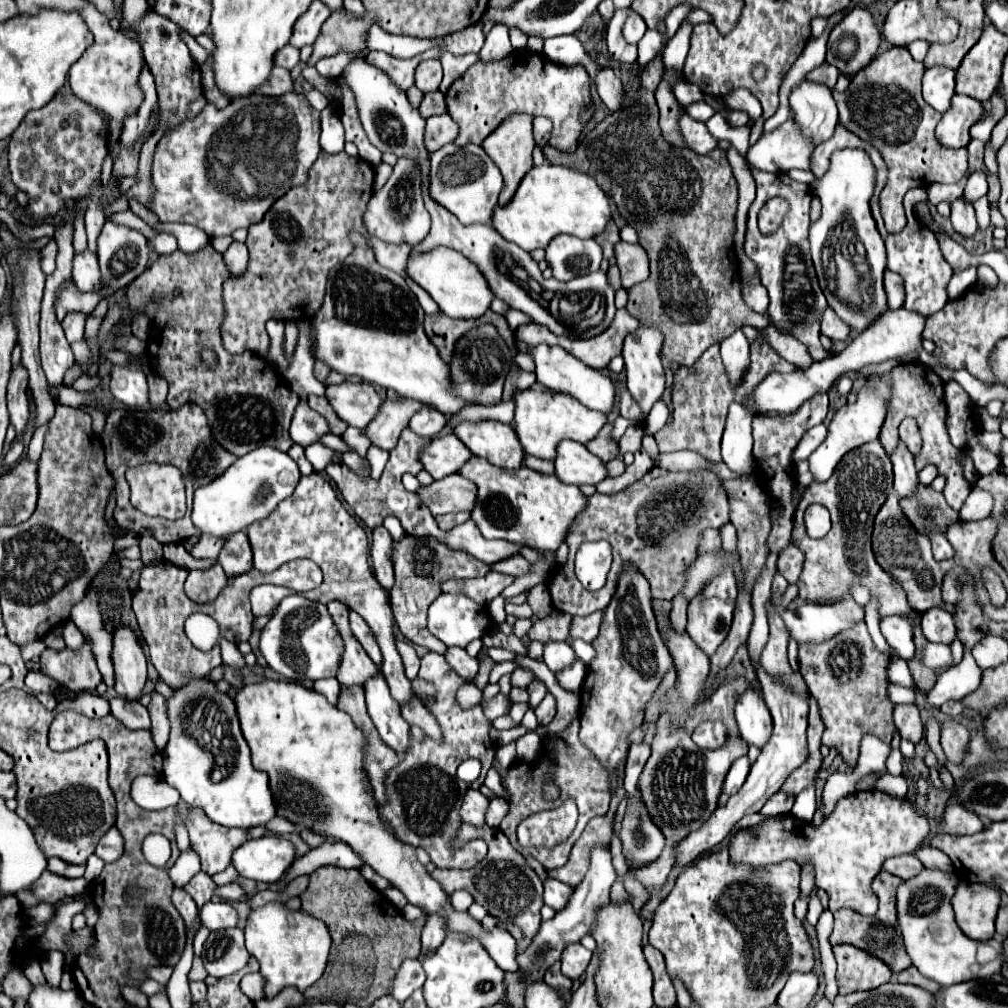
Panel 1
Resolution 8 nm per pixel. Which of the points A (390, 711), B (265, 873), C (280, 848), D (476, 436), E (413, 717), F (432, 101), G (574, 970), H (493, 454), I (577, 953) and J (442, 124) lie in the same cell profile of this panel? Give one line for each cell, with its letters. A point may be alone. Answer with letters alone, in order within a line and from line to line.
A
B C
D H
E
F
G I
J

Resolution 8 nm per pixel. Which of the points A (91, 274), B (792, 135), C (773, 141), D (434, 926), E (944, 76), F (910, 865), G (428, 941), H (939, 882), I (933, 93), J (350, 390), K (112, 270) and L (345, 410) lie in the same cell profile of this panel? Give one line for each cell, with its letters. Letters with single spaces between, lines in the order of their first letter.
A
B C
D G
E I
F
H
J L
K

